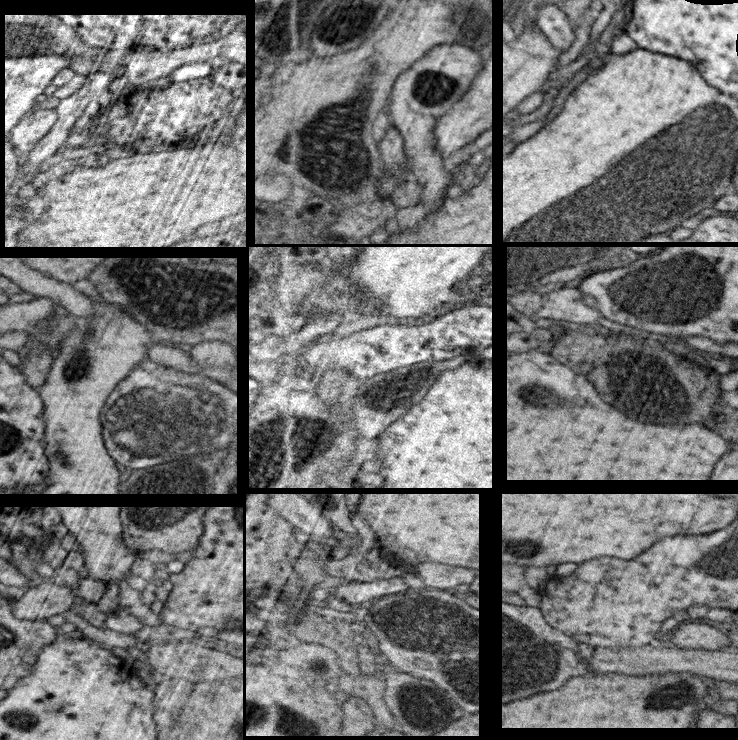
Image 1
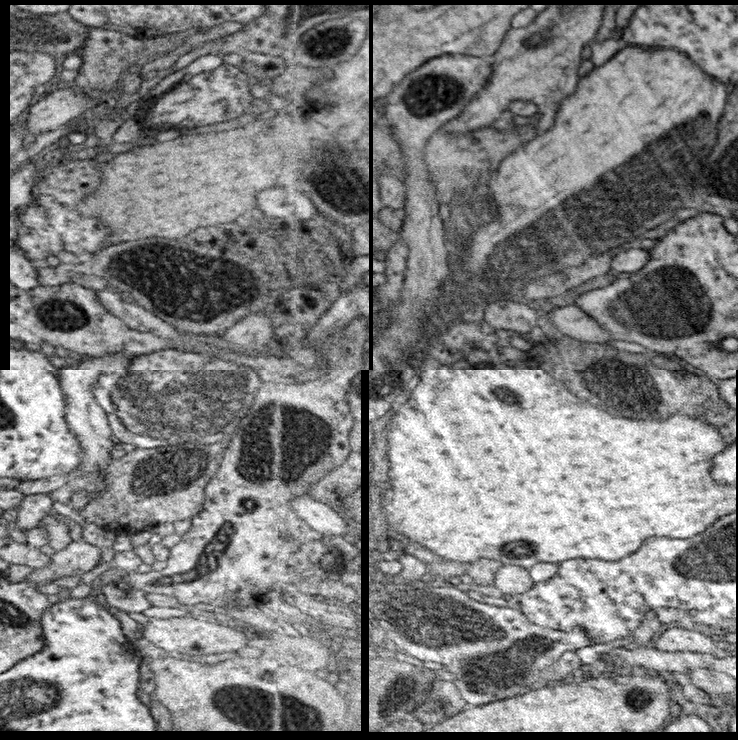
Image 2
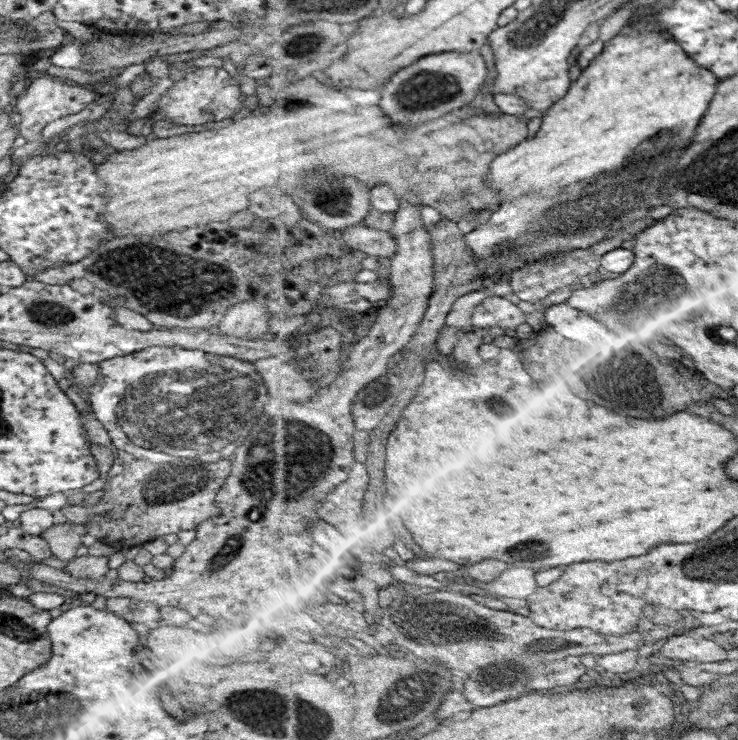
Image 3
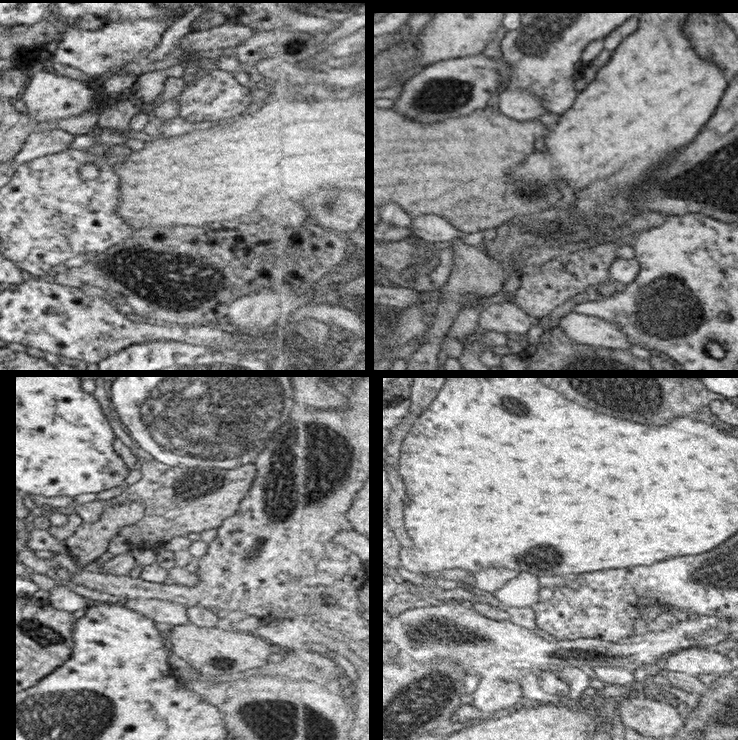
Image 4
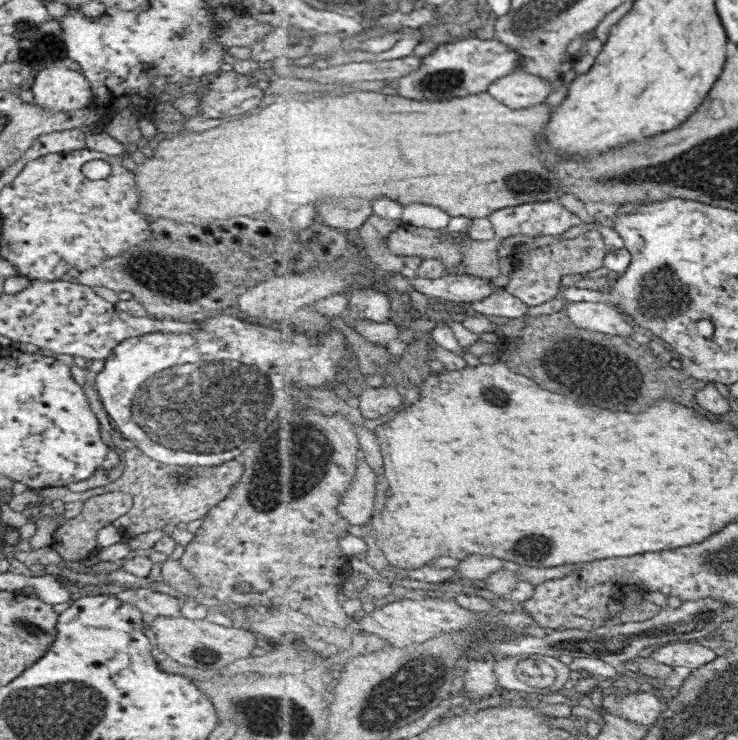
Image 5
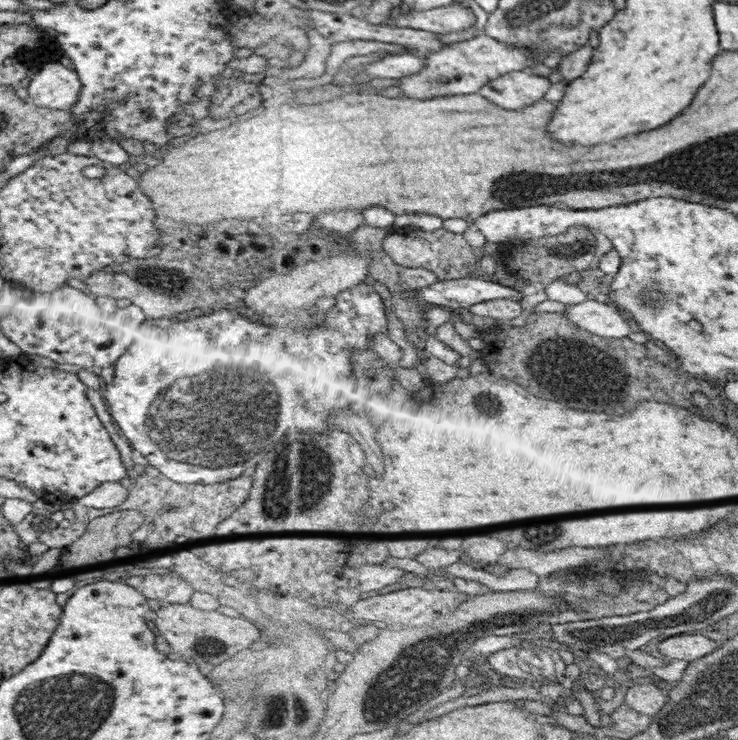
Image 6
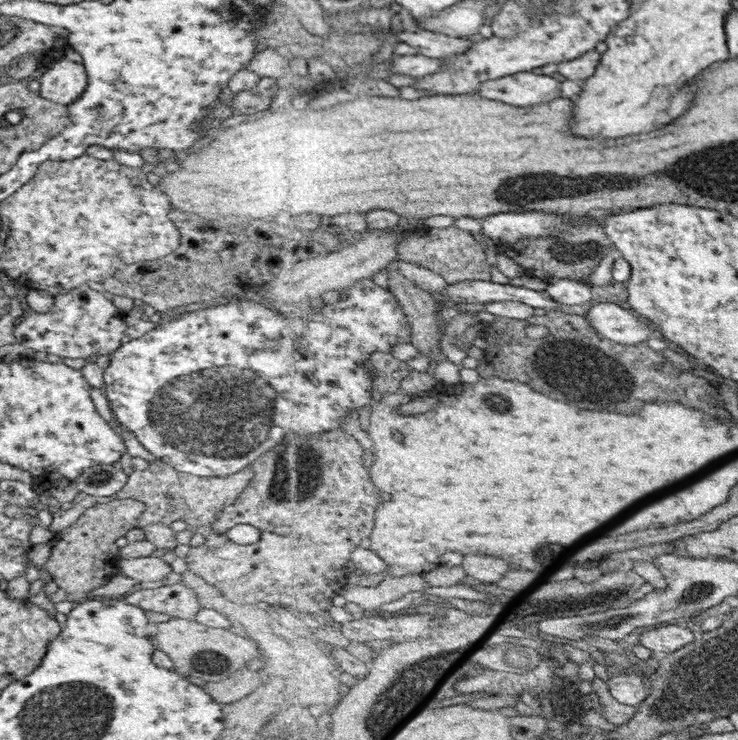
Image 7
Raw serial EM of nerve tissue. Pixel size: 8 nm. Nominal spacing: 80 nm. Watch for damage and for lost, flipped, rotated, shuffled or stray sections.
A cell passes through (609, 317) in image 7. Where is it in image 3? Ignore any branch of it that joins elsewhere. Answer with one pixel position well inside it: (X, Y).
(572, 323)

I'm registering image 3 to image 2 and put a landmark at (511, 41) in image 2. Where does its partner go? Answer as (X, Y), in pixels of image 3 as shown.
(501, 40)

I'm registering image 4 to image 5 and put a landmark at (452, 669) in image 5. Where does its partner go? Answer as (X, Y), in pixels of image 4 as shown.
(466, 676)

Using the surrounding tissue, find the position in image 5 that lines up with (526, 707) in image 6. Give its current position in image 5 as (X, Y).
(521, 715)

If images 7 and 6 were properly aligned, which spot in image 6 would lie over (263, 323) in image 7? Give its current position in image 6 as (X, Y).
(253, 324)

